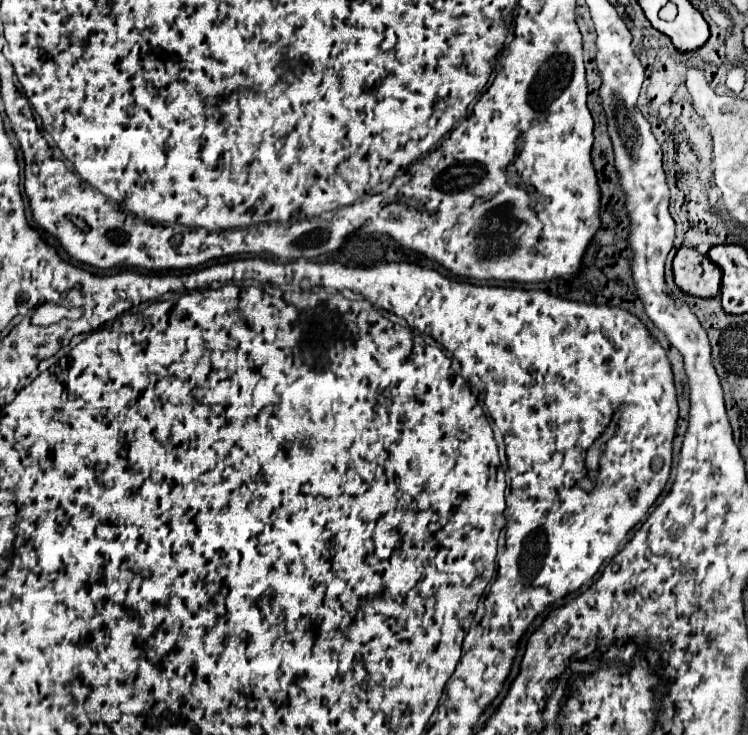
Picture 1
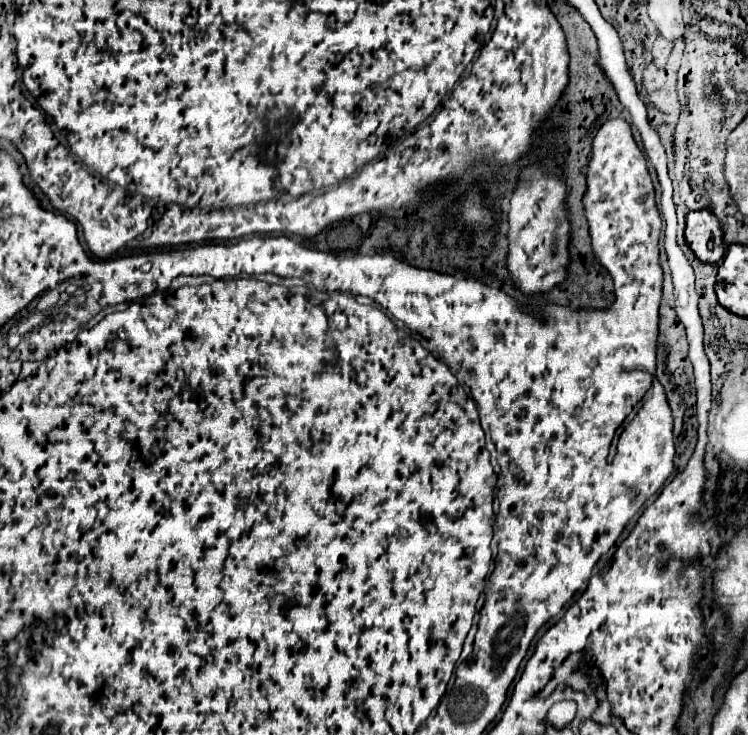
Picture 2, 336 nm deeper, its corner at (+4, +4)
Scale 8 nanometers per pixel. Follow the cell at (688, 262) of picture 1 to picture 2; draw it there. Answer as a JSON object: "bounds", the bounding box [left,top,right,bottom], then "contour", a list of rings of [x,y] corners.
{"bounds":[686,210,724,264],"contour":[[[708,210],[686,214],[686,244],[704,264],[716,264],[724,258],[724,242],[720,222]]]}

